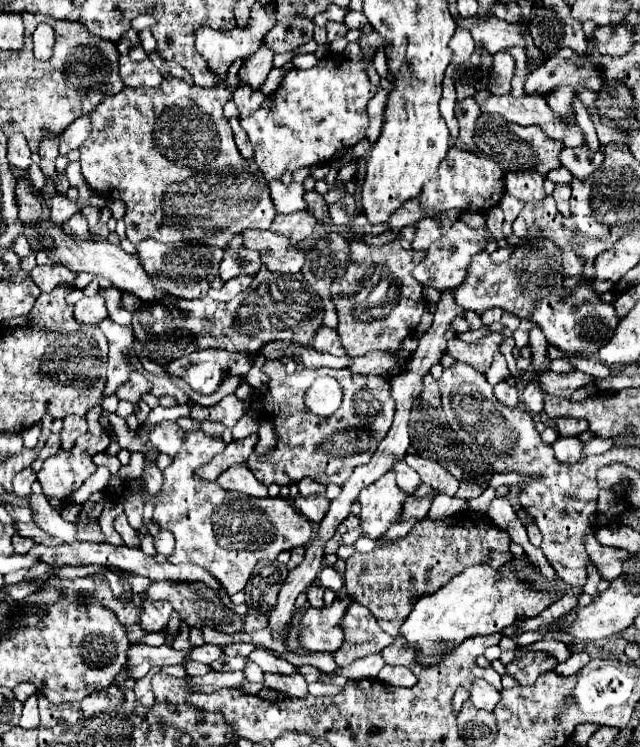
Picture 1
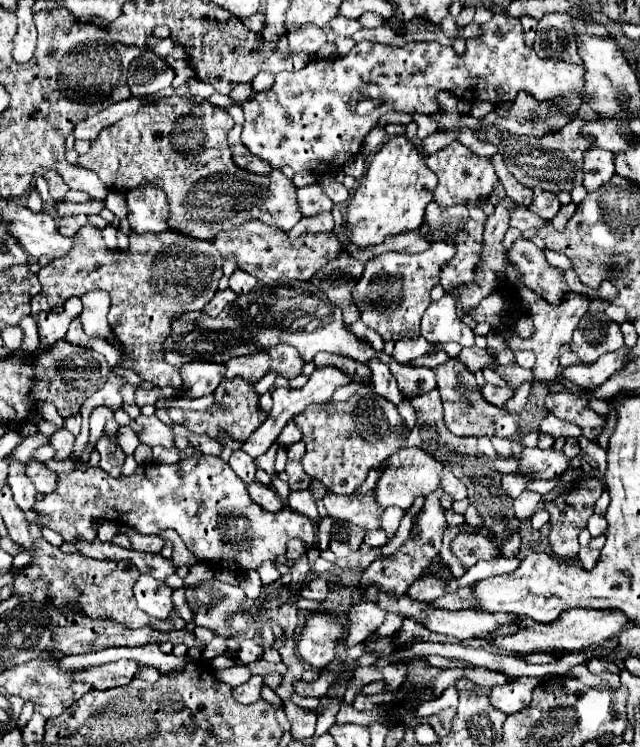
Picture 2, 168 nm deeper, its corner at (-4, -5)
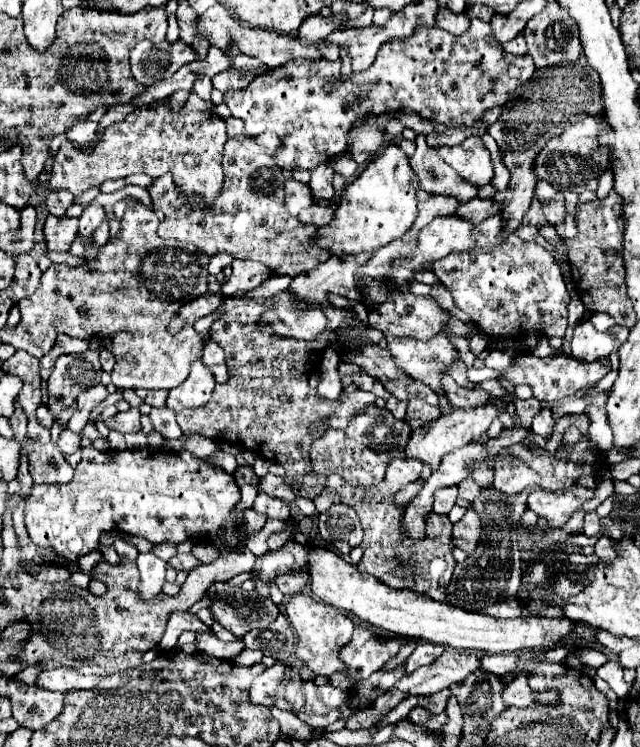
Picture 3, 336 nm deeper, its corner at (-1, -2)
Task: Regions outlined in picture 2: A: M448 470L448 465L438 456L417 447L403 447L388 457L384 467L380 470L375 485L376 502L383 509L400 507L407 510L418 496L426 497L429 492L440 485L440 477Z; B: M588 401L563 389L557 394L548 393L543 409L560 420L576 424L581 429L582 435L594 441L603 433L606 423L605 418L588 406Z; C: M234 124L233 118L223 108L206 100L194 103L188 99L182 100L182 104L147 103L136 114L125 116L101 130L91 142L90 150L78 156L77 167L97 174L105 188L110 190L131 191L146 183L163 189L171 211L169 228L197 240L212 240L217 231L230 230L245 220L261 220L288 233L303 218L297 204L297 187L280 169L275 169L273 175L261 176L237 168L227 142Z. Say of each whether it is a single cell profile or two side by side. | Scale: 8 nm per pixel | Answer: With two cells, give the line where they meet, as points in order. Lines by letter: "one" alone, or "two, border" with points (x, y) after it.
A: one
B: one
C: one

